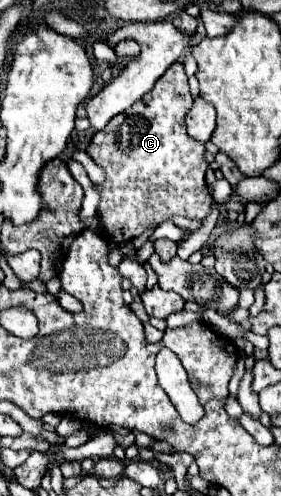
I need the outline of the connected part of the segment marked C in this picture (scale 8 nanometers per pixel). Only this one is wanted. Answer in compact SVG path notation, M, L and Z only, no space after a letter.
M175 63L159 77L149 93L93 135L87 153L105 169L105 185L97 189L101 193L101 227L107 241L131 241L175 215L199 219L201 223L209 217L213 197L205 183L205 171L209 167L203 159L205 147L187 135L185 125L185 113L191 101L185 69L181 63Z

